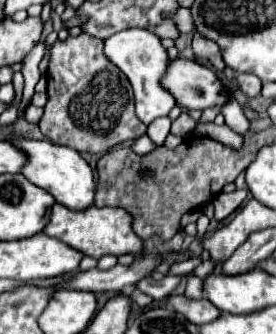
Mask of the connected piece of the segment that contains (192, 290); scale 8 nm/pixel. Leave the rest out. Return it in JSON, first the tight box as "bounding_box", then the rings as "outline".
{"bounding_box":[185,276,203,299],"outline":[[[191,276],[187,278],[185,296],[189,299],[202,299],[203,290],[202,290],[203,281],[196,276]]]}

